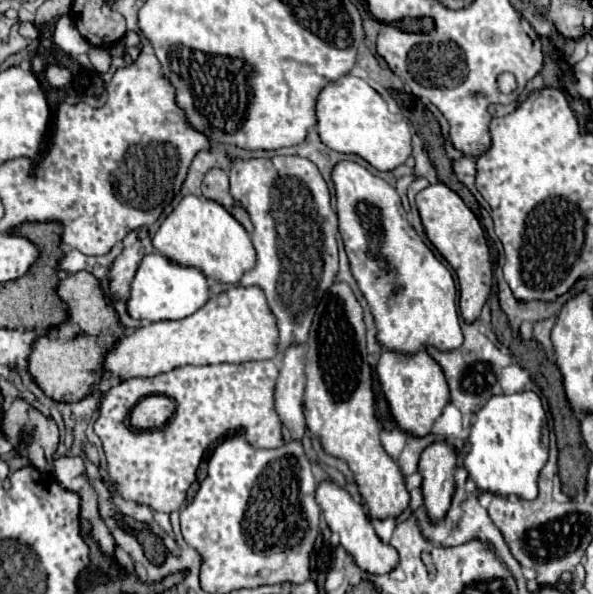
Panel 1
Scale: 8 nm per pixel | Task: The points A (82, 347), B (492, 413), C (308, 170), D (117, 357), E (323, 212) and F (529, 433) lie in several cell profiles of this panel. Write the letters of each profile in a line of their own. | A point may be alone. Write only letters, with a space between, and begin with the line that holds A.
A
B F
C E
D

